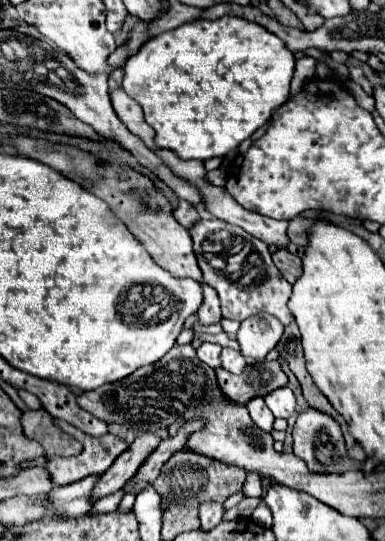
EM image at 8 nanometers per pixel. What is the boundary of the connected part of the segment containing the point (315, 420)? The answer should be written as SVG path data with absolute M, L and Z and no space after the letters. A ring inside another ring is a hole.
M307 408L297 416L297 422L293 426L293 454L301 460L305 460L305 464L309 466L309 470L315 472L343 472L343 470L361 470L361 462L353 462L347 456L345 450L345 438L341 432L339 422L335 422L333 416L315 410L315 408Z

